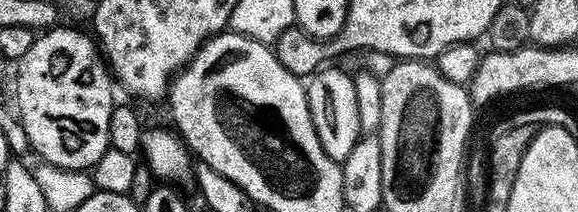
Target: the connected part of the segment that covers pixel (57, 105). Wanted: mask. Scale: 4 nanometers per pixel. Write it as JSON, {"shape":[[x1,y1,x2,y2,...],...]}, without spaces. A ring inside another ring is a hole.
{"shape":[[64,26,45,31,24,59,19,61,20,73,16,76,16,100,20,103,20,120,24,123,24,132,28,135,33,150,41,156,39,159,43,163,70,170,73,174,94,169,112,148,111,116,118,107,118,100,112,93,114,80,110,69,98,51,97,41,91,35,88,36]]}

